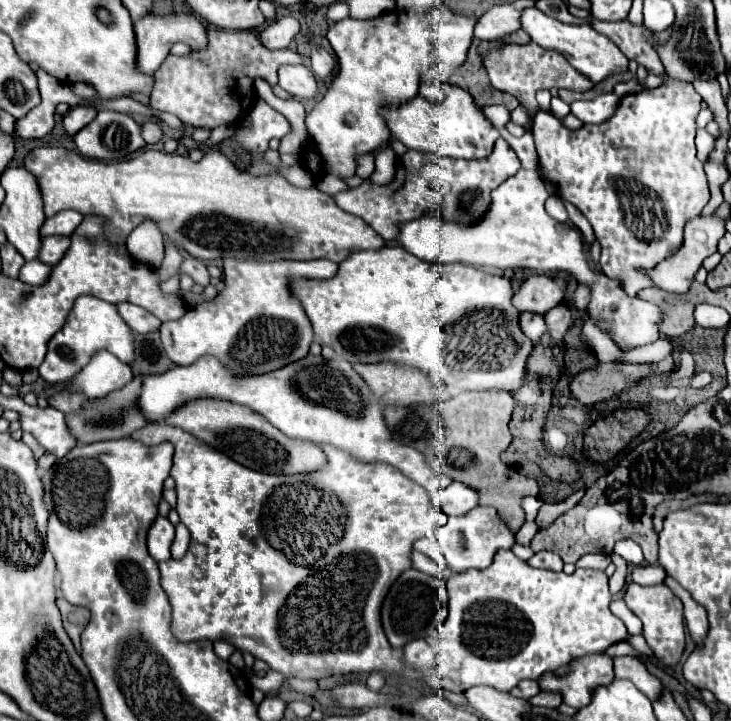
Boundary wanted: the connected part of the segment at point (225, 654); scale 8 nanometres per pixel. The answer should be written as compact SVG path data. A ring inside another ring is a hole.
M225 640L215 641L213 643L213 648L217 656L223 658L223 660L229 660L229 656L236 650L231 644L225 642Z

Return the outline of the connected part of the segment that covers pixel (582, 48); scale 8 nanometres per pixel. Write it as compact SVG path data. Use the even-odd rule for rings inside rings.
M523 8L519 22L533 42L545 46L547 50L557 50L569 60L569 64L573 64L579 72L583 72L593 82L601 82L611 74L619 74L627 70L625 54L621 54L621 50L609 38L595 32L589 24L563 24L555 18L549 18L537 8Z

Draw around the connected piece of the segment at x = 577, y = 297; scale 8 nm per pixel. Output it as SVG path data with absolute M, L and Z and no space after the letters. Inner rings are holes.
M579 286L579 288L575 290L575 294L573 294L571 298L567 298L565 302L575 304L577 308L585 308L585 306L589 304L589 288L587 288L587 286Z

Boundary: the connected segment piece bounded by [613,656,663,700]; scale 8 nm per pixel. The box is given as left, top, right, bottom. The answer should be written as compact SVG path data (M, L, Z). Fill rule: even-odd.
M621 656L621 658L613 658L615 666L613 666L613 672L615 672L615 678L625 678L625 680L631 680L645 696L649 696L651 700L655 700L661 692L661 682L659 678L655 678L643 660L639 658L629 658L629 656Z

